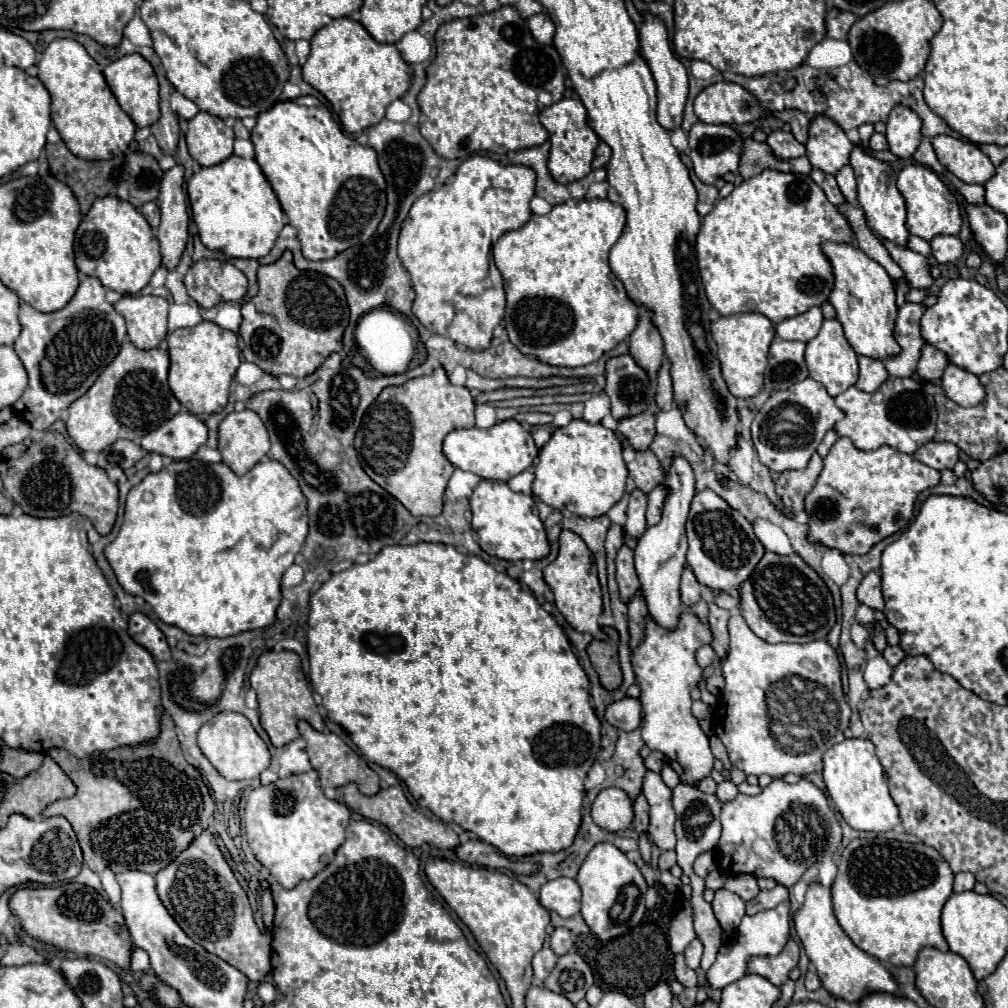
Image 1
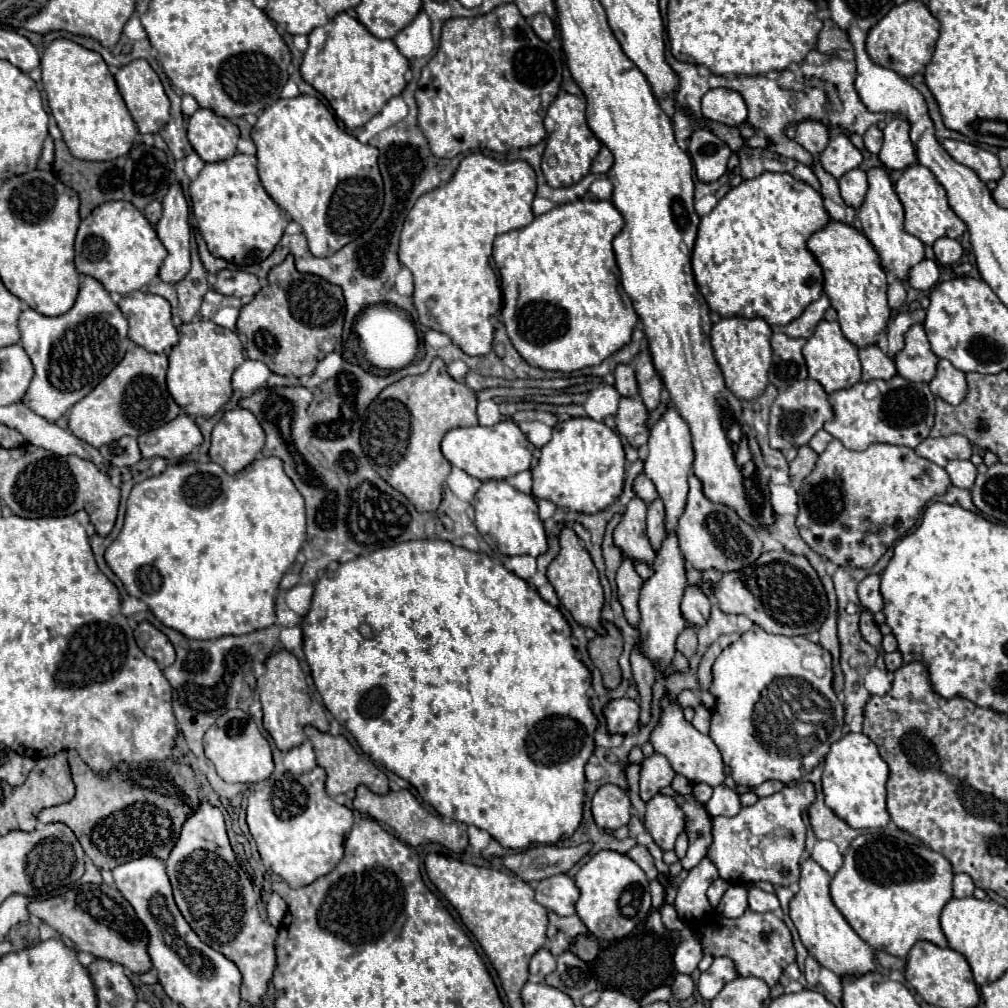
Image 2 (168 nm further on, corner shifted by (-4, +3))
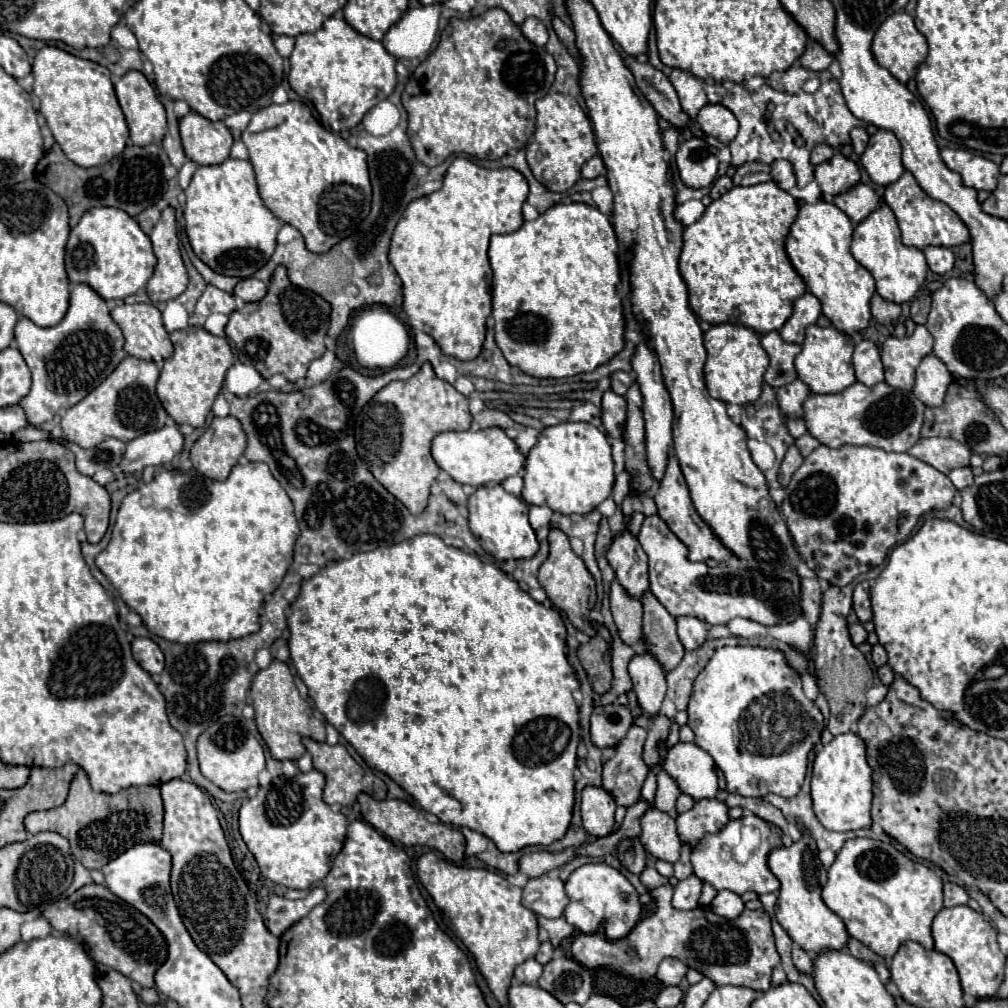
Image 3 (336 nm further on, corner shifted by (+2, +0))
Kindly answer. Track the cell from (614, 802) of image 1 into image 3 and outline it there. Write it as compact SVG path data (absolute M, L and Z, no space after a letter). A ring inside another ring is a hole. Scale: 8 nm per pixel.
M586 787L582 791L582 825L594 837L604 837L614 827L616 803L602 787Z

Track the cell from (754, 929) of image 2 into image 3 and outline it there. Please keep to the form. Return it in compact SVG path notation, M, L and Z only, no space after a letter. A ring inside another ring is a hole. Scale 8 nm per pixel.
M666 883L658 889L652 889L650 895L656 901L656 911L642 919L628 937L610 941L602 935L576 935L572 943L572 953L578 963L588 969L594 967L614 967L624 975L634 979L650 979L656 975L656 969L662 959L676 957L688 967L698 969L706 977L714 979L718 985L742 985L754 991L766 991L772 987L770 975L780 957L774 945L774 933L770 915L760 911L744 909L740 917L724 919L718 917L712 909L698 907L694 911L678 911L672 907L672 885Z

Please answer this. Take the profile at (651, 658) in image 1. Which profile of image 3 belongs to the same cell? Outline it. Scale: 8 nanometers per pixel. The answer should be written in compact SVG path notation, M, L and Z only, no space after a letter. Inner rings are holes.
M676 743L674 747L670 747L666 761L664 761L664 769L676 779L682 793L688 793L696 801L702 797L716 797L718 779L714 773L714 759L696 743Z

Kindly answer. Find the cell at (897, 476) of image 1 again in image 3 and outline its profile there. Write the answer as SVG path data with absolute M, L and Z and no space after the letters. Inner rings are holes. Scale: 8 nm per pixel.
M820 445L804 459L802 467L794 473L790 485L786 487L782 513L786 515L788 531L808 567L832 585L848 585L860 573L880 565L894 545L906 541L922 513L950 507L954 493L956 487L944 473L908 453L886 453L876 447L844 445L840 449L832 449Z

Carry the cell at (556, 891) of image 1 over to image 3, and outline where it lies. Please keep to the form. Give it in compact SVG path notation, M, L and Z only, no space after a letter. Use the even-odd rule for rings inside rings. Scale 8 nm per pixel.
M552 875L530 879L522 893L522 905L542 917L562 917L568 903L564 883Z

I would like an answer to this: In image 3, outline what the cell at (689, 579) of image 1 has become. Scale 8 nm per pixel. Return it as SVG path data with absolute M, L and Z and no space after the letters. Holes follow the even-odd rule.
M682 615L676 619L678 625L678 637L686 649L696 649L706 641L708 635L708 625L692 615Z

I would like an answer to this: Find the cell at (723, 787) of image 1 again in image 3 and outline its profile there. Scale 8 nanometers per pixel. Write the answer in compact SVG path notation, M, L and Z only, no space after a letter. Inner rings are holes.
M700 799L690 811L680 813L676 819L680 839L688 845L694 845L698 837L704 837L706 833L716 833L728 821L728 805L718 799Z

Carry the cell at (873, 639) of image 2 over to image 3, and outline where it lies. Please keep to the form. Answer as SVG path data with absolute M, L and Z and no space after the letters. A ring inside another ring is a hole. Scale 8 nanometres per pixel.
M850 613L850 615L848 615L848 629L850 629L850 637L852 637L852 643L854 643L854 645L860 645L860 643L866 641L868 633L866 633L866 629L862 627L860 619L856 617L856 613Z

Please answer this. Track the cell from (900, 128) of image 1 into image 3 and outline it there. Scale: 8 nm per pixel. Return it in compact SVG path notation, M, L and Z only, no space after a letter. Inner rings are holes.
M878 129L870 137L860 161L876 185L890 185L904 173L900 141L886 129Z

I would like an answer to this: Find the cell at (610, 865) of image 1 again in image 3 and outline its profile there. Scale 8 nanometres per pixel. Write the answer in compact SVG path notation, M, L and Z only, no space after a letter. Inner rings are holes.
M586 863L572 871L566 881L566 893L570 905L566 907L564 917L580 933L602 933L616 941L618 937L626 937L626 933L630 933L630 929L640 921L642 905L636 889L618 869L606 863Z

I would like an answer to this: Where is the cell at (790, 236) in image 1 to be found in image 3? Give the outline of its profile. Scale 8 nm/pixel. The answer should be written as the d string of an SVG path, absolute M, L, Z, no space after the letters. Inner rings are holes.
M774 181L750 187L732 187L726 195L712 201L704 215L684 229L680 253L680 273L688 285L690 309L704 321L732 323L754 329L758 335L778 331L792 315L792 303L806 293L806 283L786 255L786 235L798 217L798 199L780 189Z

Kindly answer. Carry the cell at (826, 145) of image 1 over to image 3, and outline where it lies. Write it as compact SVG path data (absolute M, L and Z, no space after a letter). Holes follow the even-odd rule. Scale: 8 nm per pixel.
M838 151L832 155L832 159L816 165L814 173L824 195L832 197L860 181L860 167L850 157L844 157Z

